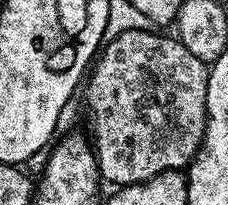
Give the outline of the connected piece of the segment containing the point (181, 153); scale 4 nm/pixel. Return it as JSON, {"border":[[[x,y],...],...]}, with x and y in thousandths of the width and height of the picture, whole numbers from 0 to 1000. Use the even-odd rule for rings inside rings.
{"border":[[[544,141],[513,180],[478,176],[364,439],[421,810],[491,912],[583,902],[711,834],[803,829],[842,800],[895,673],[917,322],[868,268],[833,268],[768,176],[715,180],[715,156],[649,141]]]}

